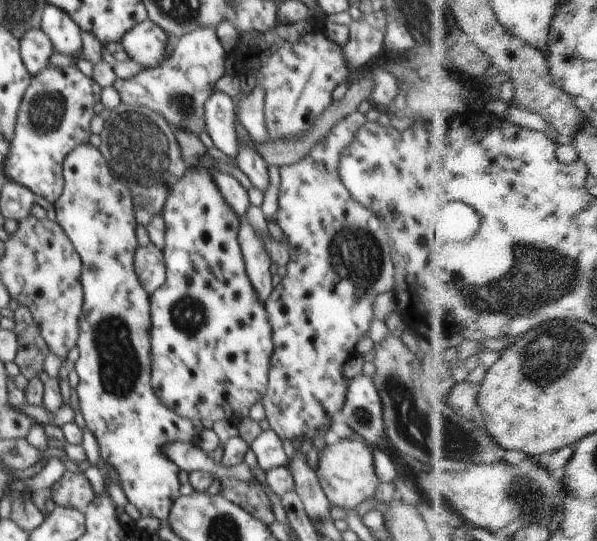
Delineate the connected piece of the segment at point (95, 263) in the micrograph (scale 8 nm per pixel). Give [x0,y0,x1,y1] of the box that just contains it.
[55,144,204,521]

